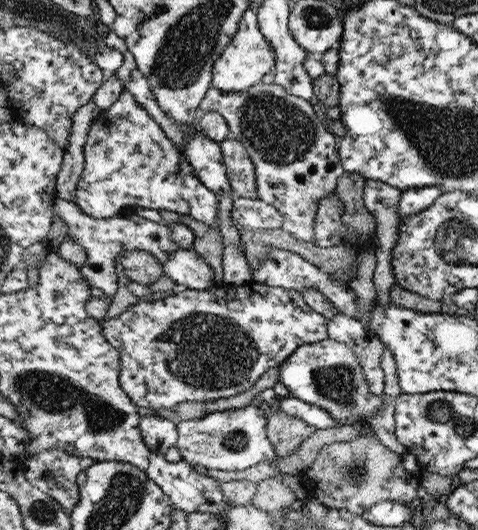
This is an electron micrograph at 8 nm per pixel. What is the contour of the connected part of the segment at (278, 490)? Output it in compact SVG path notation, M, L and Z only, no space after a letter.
M269 478L257 484L252 505L257 509L280 513L280 511L288 510L290 504L296 500L298 497L294 489L290 489L275 478Z

